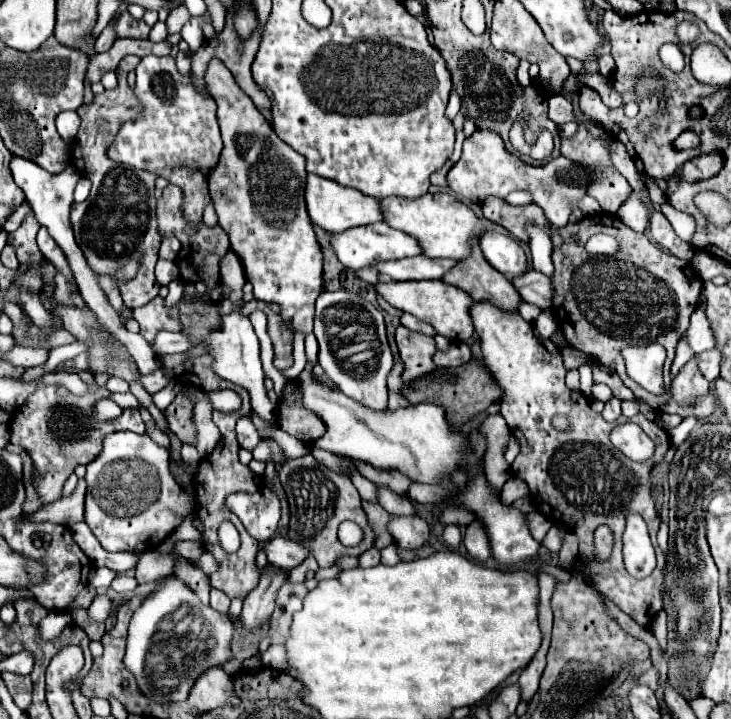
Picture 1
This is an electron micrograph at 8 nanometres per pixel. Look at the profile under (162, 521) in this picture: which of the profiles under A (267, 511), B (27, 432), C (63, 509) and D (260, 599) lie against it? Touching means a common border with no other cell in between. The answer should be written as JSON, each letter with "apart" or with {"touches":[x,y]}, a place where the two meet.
{"A":"apart","B":{"touches":[111,433]},"C":{"touches":[84,498]},"D":"apart"}

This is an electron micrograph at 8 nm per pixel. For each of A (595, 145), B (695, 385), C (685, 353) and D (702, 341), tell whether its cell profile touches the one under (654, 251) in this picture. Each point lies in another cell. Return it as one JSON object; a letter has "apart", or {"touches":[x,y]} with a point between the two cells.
{"A":{"touches":[608,212]},"B":{"touches":[695,401]},"C":{"touches":[673,358]},"D":{"touches":[691,315]}}

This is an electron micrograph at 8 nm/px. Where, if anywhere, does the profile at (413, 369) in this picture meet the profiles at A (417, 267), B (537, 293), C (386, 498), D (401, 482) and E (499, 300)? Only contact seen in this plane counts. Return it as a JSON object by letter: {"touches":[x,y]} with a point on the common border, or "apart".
{"A":"apart","B":"apart","C":"apart","D":"apart","E":"apart"}

